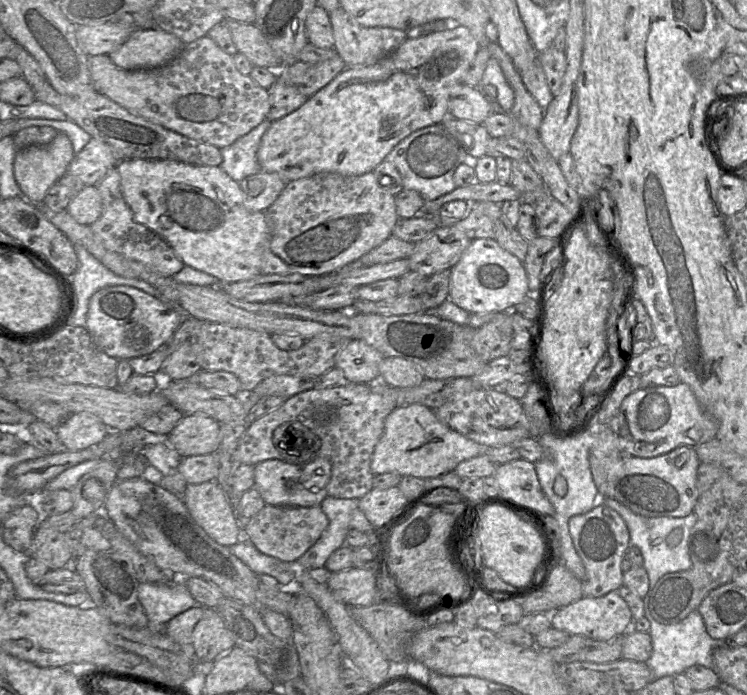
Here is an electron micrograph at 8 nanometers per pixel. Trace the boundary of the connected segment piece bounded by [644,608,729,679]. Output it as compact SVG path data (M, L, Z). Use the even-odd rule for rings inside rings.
M644 608L644 612L644 617L650 622L649 635L653 646L652 654L646 664L650 668L654 679L682 674L686 669L694 665L714 669L714 650L729 647L723 639L713 639L707 633L705 623L698 610L692 611L680 622L668 625L657 622L647 608Z

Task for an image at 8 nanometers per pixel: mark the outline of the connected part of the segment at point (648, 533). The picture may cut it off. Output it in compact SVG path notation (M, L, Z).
M601 498L599 503L605 503L624 520L630 535L630 545L638 547L643 556L643 567L649 577L649 588L652 589L665 574L685 571L692 567L688 539L690 531L697 521L694 512L685 517L644 517L633 513L613 498Z

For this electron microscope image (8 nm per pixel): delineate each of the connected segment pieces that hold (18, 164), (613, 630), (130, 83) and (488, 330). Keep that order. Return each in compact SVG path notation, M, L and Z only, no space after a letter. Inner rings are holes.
M58 133L46 146L31 145L17 151L13 169L23 197L32 204L43 203L48 190L67 172L74 156L72 143L64 133Z
M611 591L597 598L584 596L555 610L550 616L553 628L596 641L610 641L619 635L626 634L633 624L631 610L618 591Z
M208 36L201 37L187 45L168 63L154 69L139 69L139 70L124 70L116 66L110 59L109 55L89 56L88 66L93 82L94 89L110 98L120 106L126 108L131 113L139 115L153 123L161 125L169 130L179 133L188 138L197 140L202 143L211 144L219 149L227 147L238 140L243 135L247 134L254 127L259 125L270 109L270 94L269 91L261 88L249 75L241 74L234 65L232 56L220 49L217 44Z
M515 306L509 307L501 313L496 313L491 321L475 329L472 346L485 363L507 356L514 336L511 317L514 313Z

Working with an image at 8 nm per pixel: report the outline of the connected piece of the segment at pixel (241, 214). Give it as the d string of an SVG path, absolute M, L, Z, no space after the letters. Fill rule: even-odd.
M122 160L117 164L121 191L134 220L164 239L186 265L230 284L253 279L262 274L262 255L269 239L264 212L252 212L244 206L239 183L220 166L193 165L177 160Z

